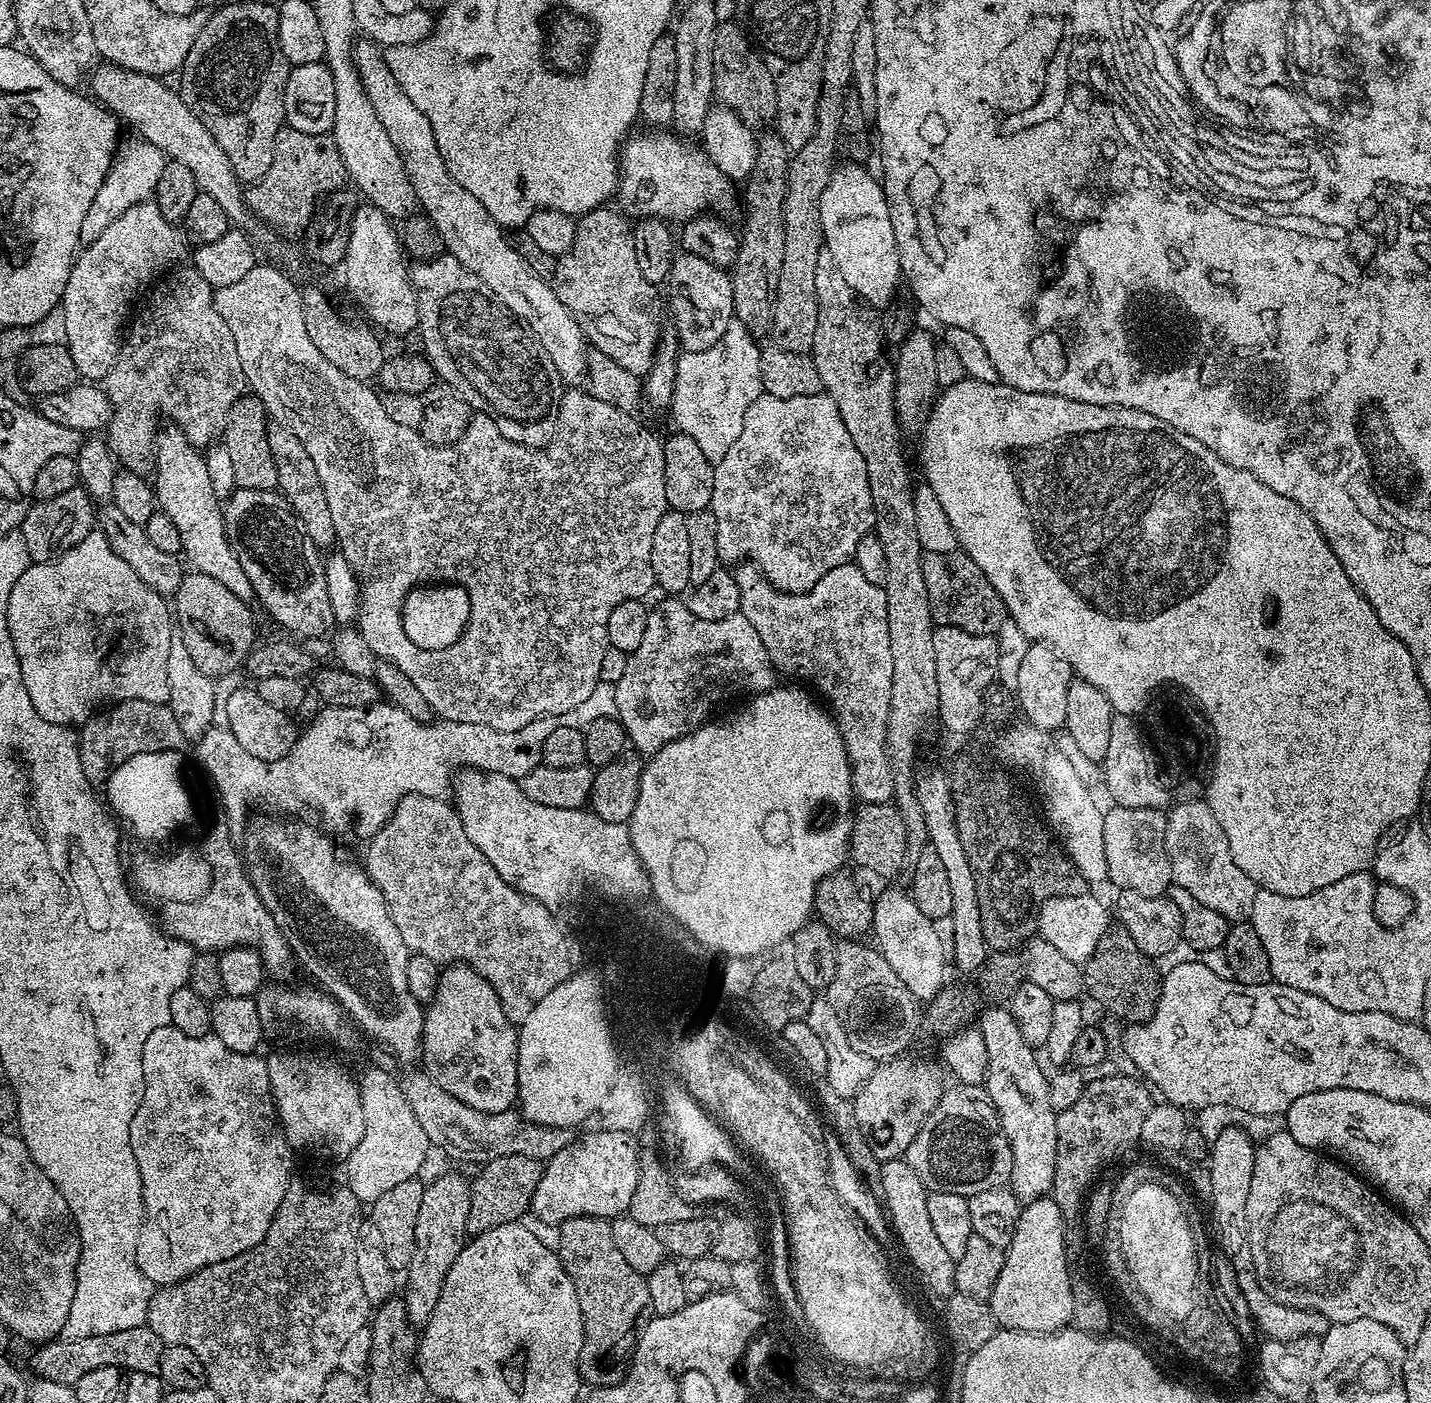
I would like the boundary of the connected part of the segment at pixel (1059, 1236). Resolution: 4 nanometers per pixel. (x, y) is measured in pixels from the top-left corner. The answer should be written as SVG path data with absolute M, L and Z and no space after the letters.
M1051 1195L1027 1201L1021 1207L1014 1238L1004 1253L1002 1274L998 1274L998 1282L994 1284L994 1290L986 1301L997 1325L1010 1332L1056 1332L1059 1328L1069 1327L1073 1323L1074 1314L1074 1276L1068 1273L1068 1259L1070 1253L1066 1243L1066 1221L1060 1207Z

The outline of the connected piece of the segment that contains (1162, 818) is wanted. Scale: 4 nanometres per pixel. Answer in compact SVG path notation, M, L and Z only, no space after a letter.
M1112 806L1104 812L1102 822L1102 842L1106 842L1106 870L1108 880L1116 883L1117 889L1135 890L1138 894L1146 894L1146 898L1154 898L1167 893L1172 884L1172 871L1170 870L1170 858L1166 854L1166 822L1167 815L1158 810L1138 810L1130 806L1121 808Z

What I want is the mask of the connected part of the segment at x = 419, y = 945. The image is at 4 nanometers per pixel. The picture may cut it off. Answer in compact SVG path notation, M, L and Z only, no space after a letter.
M422 794L403 796L391 818L367 841L368 853L364 856L362 867L378 886L378 890L382 890L388 903L390 918L394 922L394 926L398 926L398 934L402 934L402 942L406 942L409 953L425 955L439 966L457 962L468 965L479 976L486 978L486 982L490 982L490 986L494 986L494 990L502 1002L502 1010L506 1010L506 1018L510 1018L512 1024L519 1026L526 1018L530 1018L530 1010L534 1010L534 1006L538 1006L538 1002L542 1002L542 998L546 998L546 994L550 994L550 990L554 990L554 986L562 986L562 982L566 982L574 975L574 967L572 968L574 949L569 944L565 944L564 938L560 936L562 924L553 915L552 909L522 895L517 888L505 882L502 874L498 874L498 870L494 870L494 866L490 866L486 854L482 854L482 850L478 850L478 846L474 846L474 842L470 842L470 838L466 838L466 830L462 826L460 815L457 814L455 807L449 801L447 804L446 801L447 799L439 796L423 796Z

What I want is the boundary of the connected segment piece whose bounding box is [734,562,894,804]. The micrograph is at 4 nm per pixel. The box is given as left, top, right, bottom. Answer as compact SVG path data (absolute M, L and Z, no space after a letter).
M751 562L738 564L734 575L740 595L739 615L744 616L754 630L758 630L758 638L762 638L762 646L766 646L777 673L784 675L785 672L796 682L809 680L826 704L828 699L827 707L842 734L852 763L855 795L865 804L881 803L882 718L887 717L890 710L890 694L894 686L894 657L890 654L890 626L886 622L883 587L866 579L854 562L834 566L834 570L830 570L830 574L826 574L826 578L822 578L809 592L781 592Z

